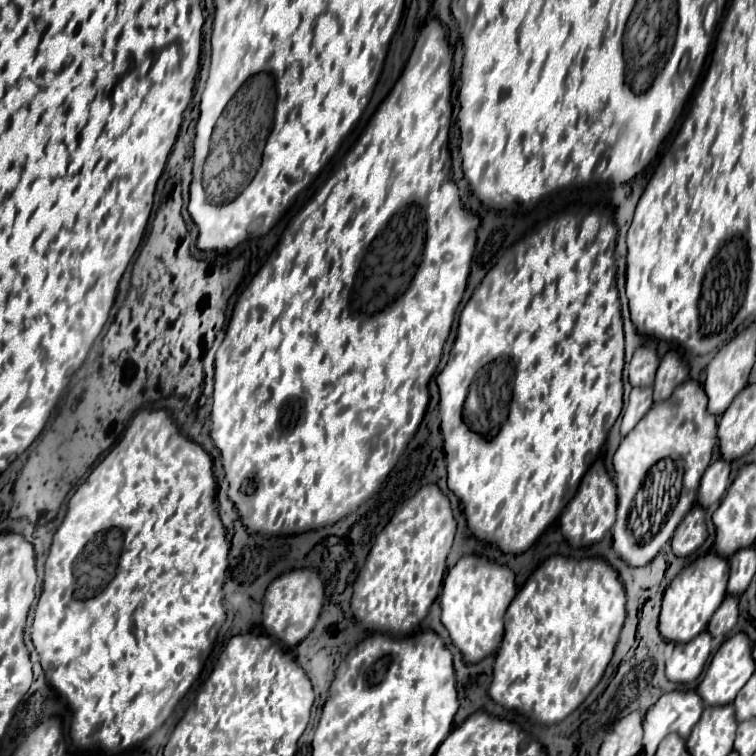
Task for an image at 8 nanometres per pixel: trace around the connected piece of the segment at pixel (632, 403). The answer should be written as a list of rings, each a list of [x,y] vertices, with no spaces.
[[[633,389],[629,395],[629,405],[627,411],[623,413],[623,421],[621,421],[621,435],[625,437],[639,421],[641,417],[645,417],[645,413],[651,409],[653,405],[653,389]]]

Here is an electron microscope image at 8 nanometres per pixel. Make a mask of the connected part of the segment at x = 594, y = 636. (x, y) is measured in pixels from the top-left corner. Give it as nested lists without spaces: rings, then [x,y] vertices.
[[[553,555],[549,557],[531,577],[529,581],[523,585],[523,589],[517,593],[517,597],[513,599],[513,603],[509,605],[507,609],[507,615],[505,615],[505,637],[503,637],[503,643],[501,643],[501,649],[495,657],[495,665],[493,665],[493,683],[489,687],[489,695],[495,703],[499,703],[501,707],[505,709],[515,709],[517,713],[537,721],[537,723],[543,723],[543,725],[555,725],[555,723],[561,723],[567,715],[571,715],[585,699],[587,695],[593,691],[593,687],[601,681],[611,657],[613,657],[613,649],[619,641],[619,633],[621,633],[621,627],[625,623],[625,617],[627,617],[627,611],[625,611],[625,589],[617,577],[617,571],[607,565],[605,561],[601,559],[581,559],[581,561],[575,561],[575,559],[569,559],[569,557],[561,557],[561,555]]]

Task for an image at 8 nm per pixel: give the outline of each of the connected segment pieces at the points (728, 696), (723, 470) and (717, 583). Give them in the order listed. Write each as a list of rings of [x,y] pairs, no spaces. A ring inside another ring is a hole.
[[[737,633],[731,639],[727,639],[721,649],[715,653],[703,681],[697,687],[699,697],[703,703],[709,705],[729,705],[735,701],[737,693],[743,689],[743,685],[749,681],[749,677],[755,673],[755,661],[751,657],[751,643],[745,633]]]
[[[717,459],[711,463],[711,467],[705,471],[699,487],[699,499],[697,503],[703,509],[709,509],[711,505],[719,503],[729,487],[729,463],[723,459]]]
[[[707,553],[687,565],[667,587],[663,595],[663,609],[659,617],[659,631],[665,641],[673,643],[689,643],[693,637],[703,633],[721,605],[721,601],[727,597],[727,579],[729,579],[729,563],[723,557],[717,557],[715,553]]]

